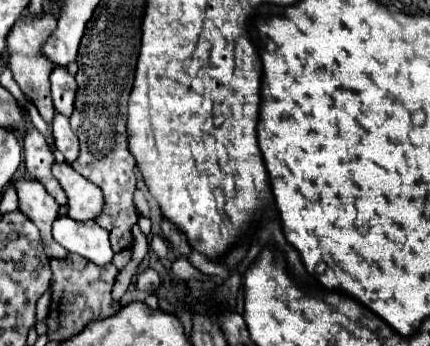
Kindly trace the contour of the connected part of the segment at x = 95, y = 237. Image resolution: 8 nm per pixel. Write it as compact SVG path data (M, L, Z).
M63 215L53 223L53 239L69 253L77 253L95 265L111 263L113 249L109 233L95 221L73 221Z

